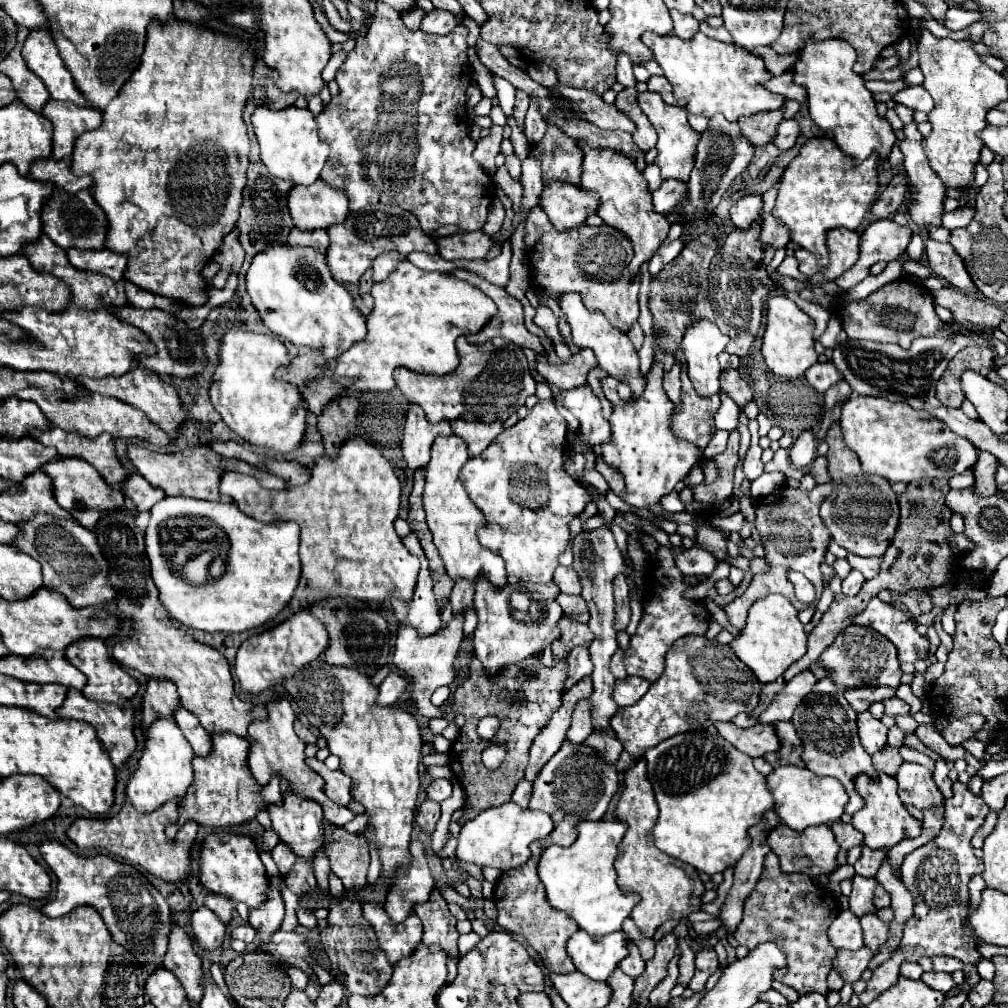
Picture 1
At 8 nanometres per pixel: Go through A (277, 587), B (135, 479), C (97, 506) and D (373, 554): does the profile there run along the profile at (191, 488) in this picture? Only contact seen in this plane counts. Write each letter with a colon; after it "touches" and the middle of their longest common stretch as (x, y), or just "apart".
A: touches (195, 498)
B: touches (151, 483)
C: apart
D: touches (218, 485)

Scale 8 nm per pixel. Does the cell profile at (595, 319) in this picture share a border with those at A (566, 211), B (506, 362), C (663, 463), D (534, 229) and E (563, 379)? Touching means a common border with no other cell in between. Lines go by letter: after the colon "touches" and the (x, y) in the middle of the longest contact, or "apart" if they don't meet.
A: apart
B: apart
C: touches (643, 389)
D: touches (593, 309)
E: touches (593, 353)

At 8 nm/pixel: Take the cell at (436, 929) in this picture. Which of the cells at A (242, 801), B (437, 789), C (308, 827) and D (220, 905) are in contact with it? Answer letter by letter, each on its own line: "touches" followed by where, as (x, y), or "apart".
A: apart
B: apart
C: apart
D: apart

